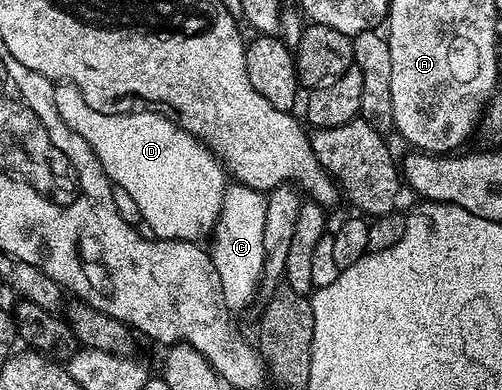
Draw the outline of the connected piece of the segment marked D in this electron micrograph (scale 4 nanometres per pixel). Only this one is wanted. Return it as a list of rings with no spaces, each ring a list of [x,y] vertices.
[[[72,83],[55,84],[54,105],[58,105],[58,117],[62,117],[69,129],[78,133],[78,137],[94,149],[102,169],[113,184],[134,197],[143,226],[148,226],[147,230],[155,238],[204,241],[213,234],[223,208],[226,172],[223,163],[205,143],[194,139],[189,131],[183,131],[167,115],[160,115],[154,109],[137,109],[129,115],[98,113],[98,109],[90,109],[90,105],[86,105],[86,97],[82,97],[80,90]]]

